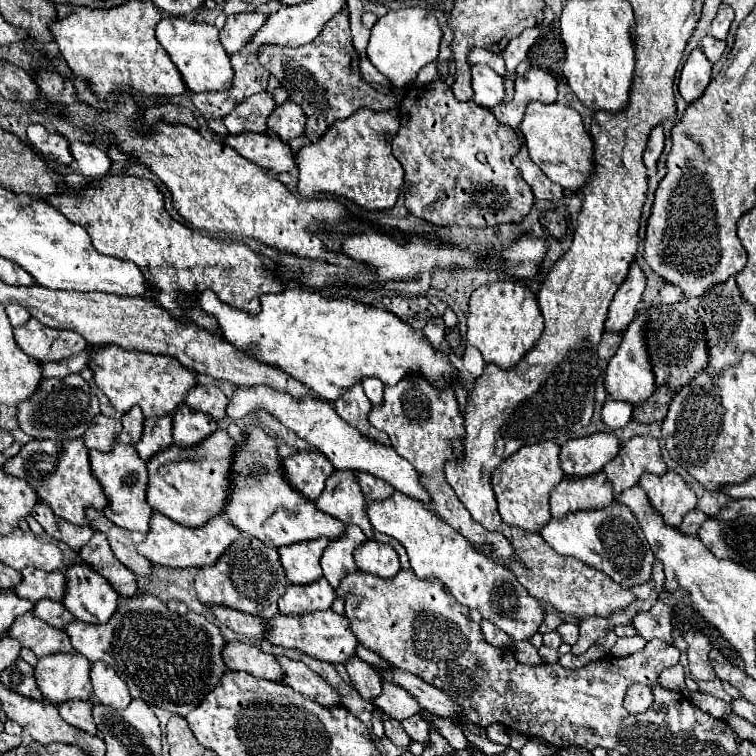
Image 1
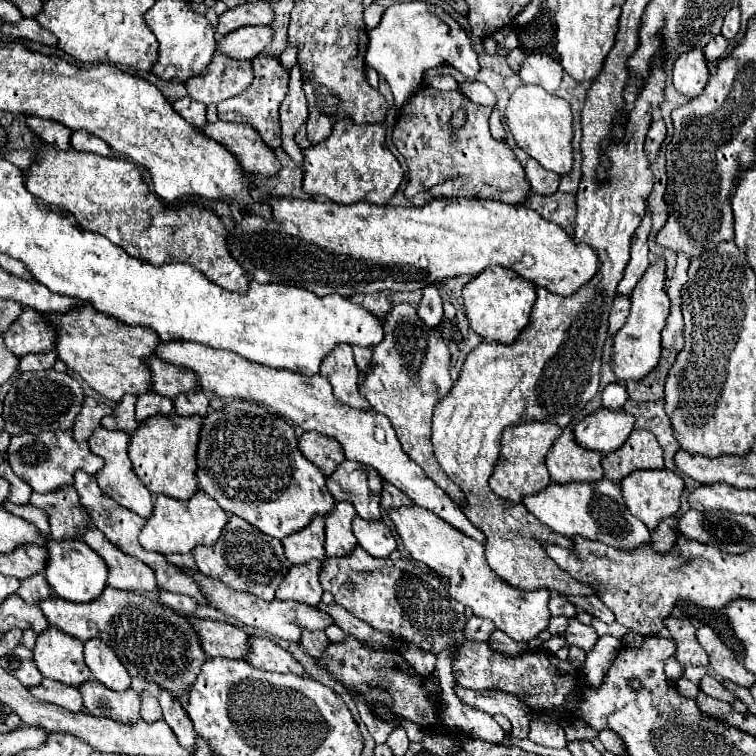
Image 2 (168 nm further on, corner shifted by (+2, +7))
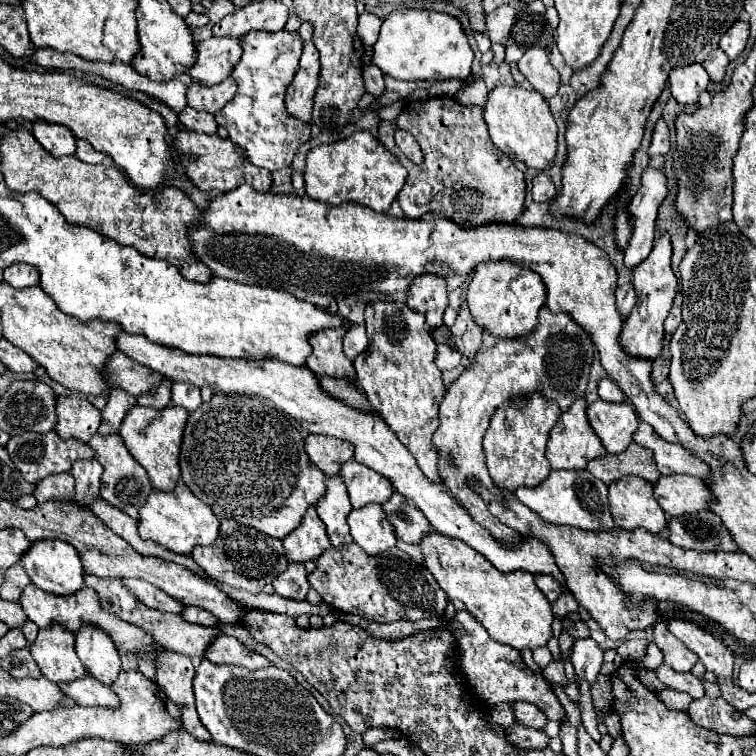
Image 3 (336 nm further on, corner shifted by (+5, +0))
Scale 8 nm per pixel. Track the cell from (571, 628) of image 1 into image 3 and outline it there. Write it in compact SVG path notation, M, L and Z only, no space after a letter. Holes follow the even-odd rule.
M590 637L588 639L576 639L570 661L576 669L578 679L594 685L594 681L600 673L600 667L602 667L602 649Z

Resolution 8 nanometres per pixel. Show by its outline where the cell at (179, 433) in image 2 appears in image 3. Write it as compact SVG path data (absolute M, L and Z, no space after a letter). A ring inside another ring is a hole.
M134 405L122 425L120 425L120 437L124 439L124 445L136 457L136 461L148 471L148 477L154 485L154 489L172 491L180 479L180 467L178 467L178 453L182 443L182 429L188 421L188 411L180 409L176 405L170 405L170 409L152 409Z

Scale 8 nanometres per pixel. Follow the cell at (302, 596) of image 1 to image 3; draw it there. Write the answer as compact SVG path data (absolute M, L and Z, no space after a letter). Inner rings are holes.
M290 563L286 567L286 571L280 573L280 577L276 577L274 591L278 595L282 595L282 597L304 601L308 589L310 589L310 583L306 579L306 573L308 571L310 569L308 569L306 563Z

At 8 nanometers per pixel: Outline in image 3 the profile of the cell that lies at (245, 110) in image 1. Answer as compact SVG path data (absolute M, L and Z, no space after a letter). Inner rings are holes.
M252 31L240 37L240 47L242 57L230 73L238 91L236 97L216 113L216 121L228 131L228 139L244 149L252 165L268 171L290 167L298 147L310 139L310 123L292 117L288 109L284 109L284 95L296 75L304 41L298 31Z

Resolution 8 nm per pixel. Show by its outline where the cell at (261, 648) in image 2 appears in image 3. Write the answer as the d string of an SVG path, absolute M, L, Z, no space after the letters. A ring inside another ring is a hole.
M220 633L220 637L216 637L216 641L212 641L212 645L208 647L206 659L212 663L230 663L230 665L240 665L246 669L260 669L260 667L268 667L268 659L246 649L236 637L224 635Z

